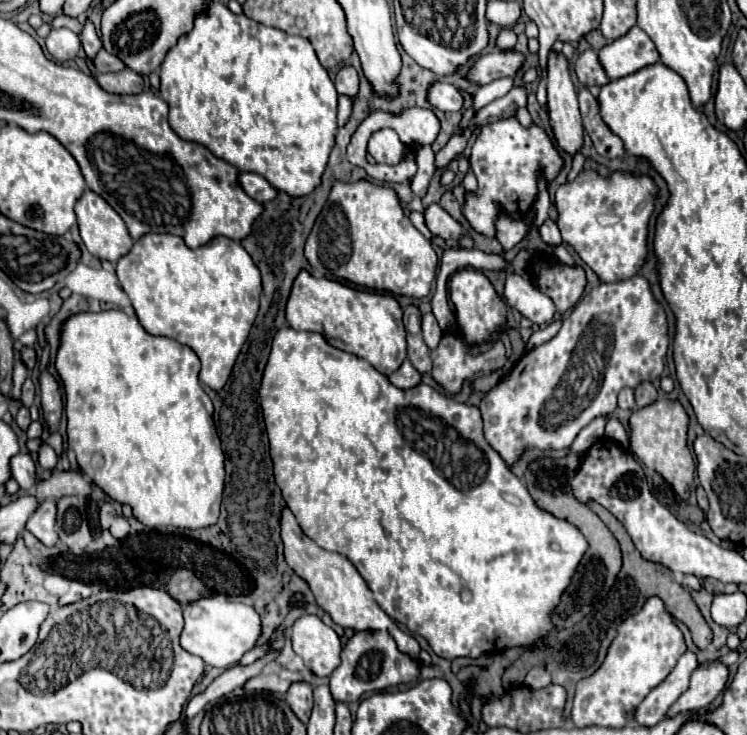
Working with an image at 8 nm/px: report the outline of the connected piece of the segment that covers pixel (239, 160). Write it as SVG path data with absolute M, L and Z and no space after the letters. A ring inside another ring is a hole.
M213 1L207 15L195 17L193 31L179 37L177 45L173 49L169 49L169 53L165 55L165 61L161 63L159 93L161 93L161 99L169 105L169 125L179 137L205 145L213 155L217 155L219 159L225 159L227 163L231 163L233 167L237 167L241 171L253 171L253 173L263 175L273 185L273 189L283 191L289 197L305 197L315 187L319 187L321 175L327 167L327 159L335 145L335 135L337 135L337 91L335 91L335 85L329 79L327 71L321 67L321 63L307 39L287 35L281 29L267 27L267 25L257 23L245 15L235 15L229 11L229 7L223 1Z

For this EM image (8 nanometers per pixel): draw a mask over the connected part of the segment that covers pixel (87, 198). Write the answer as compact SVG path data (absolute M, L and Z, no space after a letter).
M85 191L81 195L81 199L75 205L75 213L77 213L77 223L79 223L79 231L81 231L81 239L87 247L87 251L97 257L97 259L107 259L111 263L117 263L125 253L129 253L129 249L133 247L133 239L123 223L123 219L115 213L115 209L101 199L97 193L93 191Z

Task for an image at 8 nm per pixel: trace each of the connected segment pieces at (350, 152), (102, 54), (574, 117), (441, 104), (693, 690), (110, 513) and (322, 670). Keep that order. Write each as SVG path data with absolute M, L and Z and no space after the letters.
M407 107L407 109L399 111L399 113L373 109L373 111L361 121L361 125L355 129L355 133L351 135L351 143L349 143L349 147L347 147L347 159L349 159L353 165L363 167L363 165L367 163L367 161L365 161L367 141L369 141L369 137L371 137L375 131L379 131L379 129L383 129L383 127L395 129L405 145L409 145L409 147L419 145L419 147L421 147L421 145L431 145L431 143L437 139L439 129L441 129L441 121L437 119L437 115L435 115L433 109L423 109L423 107Z
M101 49L97 53L97 57L93 59L93 63L95 63L95 71L97 73L109 73L109 71L123 71L125 69L125 63L119 57L107 53L105 49Z
M549 51L547 63L547 103L549 119L559 149L575 155L583 145L583 125L577 105L577 91L563 53Z
M435 83L427 95L427 101L441 111L459 111L463 107L465 99L457 87L445 85L445 83Z
M705 661L691 675L689 689L677 699L677 703L669 709L667 717L675 717L677 713L685 713L697 707L709 705L715 697L719 697L729 679L729 667L721 661Z
M105 503L99 511L99 517L101 517L101 527L111 531L111 535L115 539L125 539L129 535L129 523L125 517L121 517L115 507L111 503Z
M303 613L291 627L293 651L305 659L305 665L319 677L331 675L341 663L341 639L319 617Z

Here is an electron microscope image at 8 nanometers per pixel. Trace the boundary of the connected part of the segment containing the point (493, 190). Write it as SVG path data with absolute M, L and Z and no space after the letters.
M515 117L485 125L477 135L469 161L477 175L477 191L465 193L463 215L469 225L485 237L495 237L495 221L499 215L523 219L537 199L537 181L545 179L547 185L551 185L565 165L559 149L543 127L537 123L523 127Z

